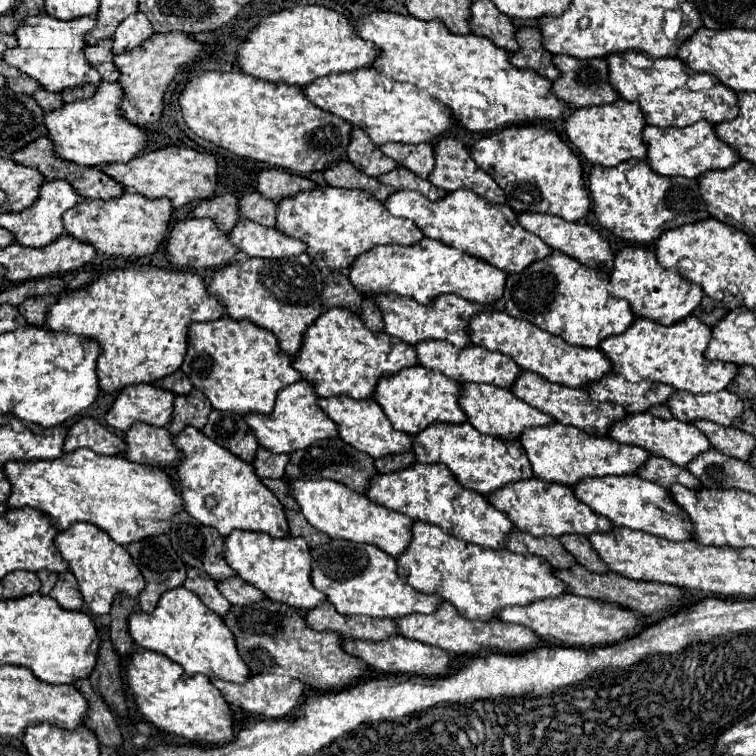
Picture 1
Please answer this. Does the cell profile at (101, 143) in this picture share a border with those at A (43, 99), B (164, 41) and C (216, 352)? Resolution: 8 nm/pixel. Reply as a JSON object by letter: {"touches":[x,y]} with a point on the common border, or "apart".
{"A":{"touches":[55,109]},"B":{"touches":[122,110]},"C":"apart"}

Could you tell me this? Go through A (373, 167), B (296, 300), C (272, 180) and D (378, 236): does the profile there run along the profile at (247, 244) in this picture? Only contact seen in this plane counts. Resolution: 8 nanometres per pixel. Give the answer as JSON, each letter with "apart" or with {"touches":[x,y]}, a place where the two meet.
{"A":"apart","B":{"touches":[277,258]},"C":"apart","D":{"touches":[293,237]}}

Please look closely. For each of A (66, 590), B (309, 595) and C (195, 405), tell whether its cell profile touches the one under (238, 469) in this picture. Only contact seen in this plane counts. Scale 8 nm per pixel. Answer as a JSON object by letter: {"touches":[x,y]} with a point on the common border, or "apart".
{"A":"apart","B":{"touches":[257,531]},"C":{"touches":[188,426]}}

